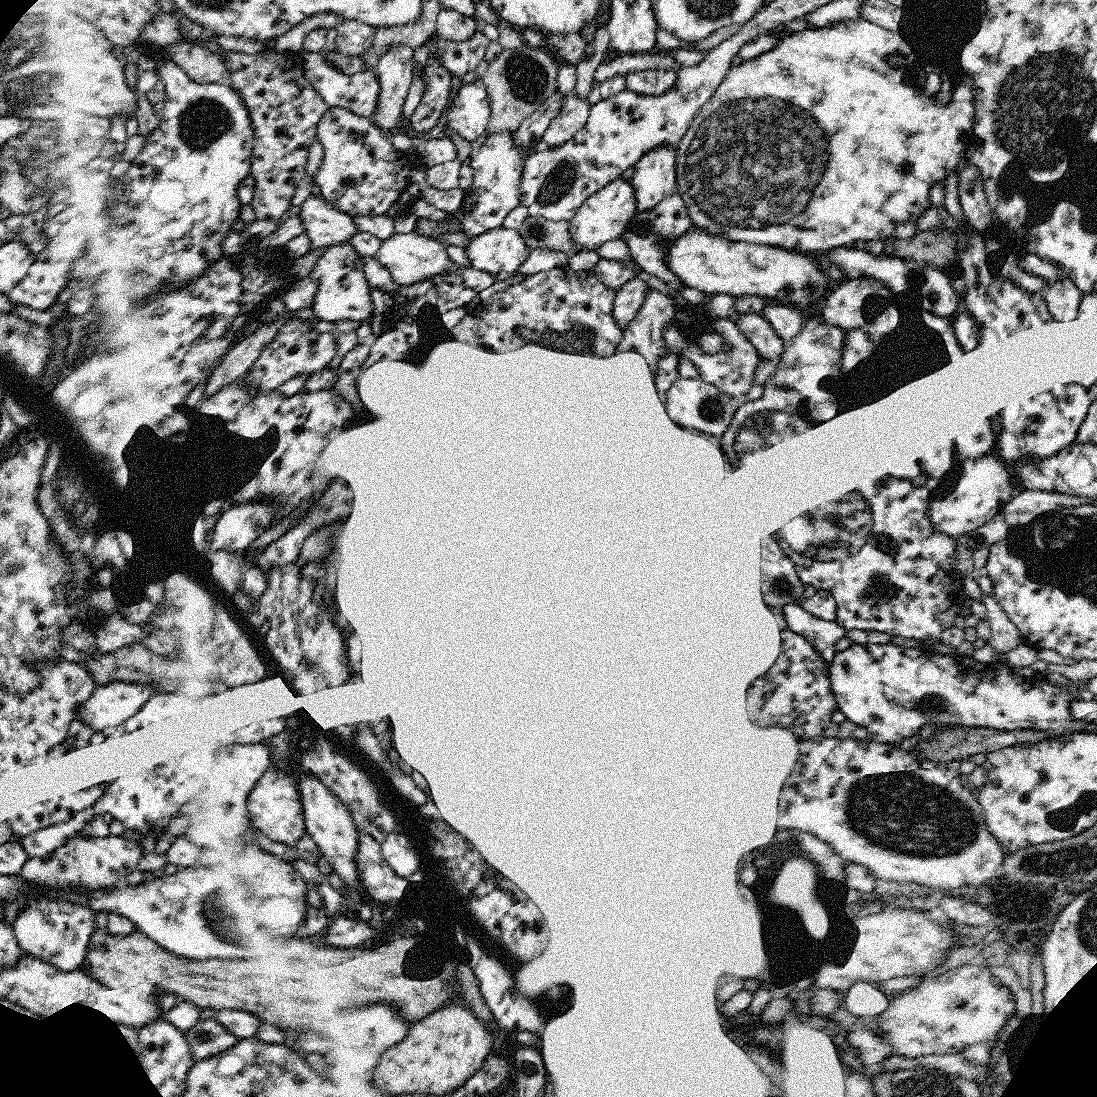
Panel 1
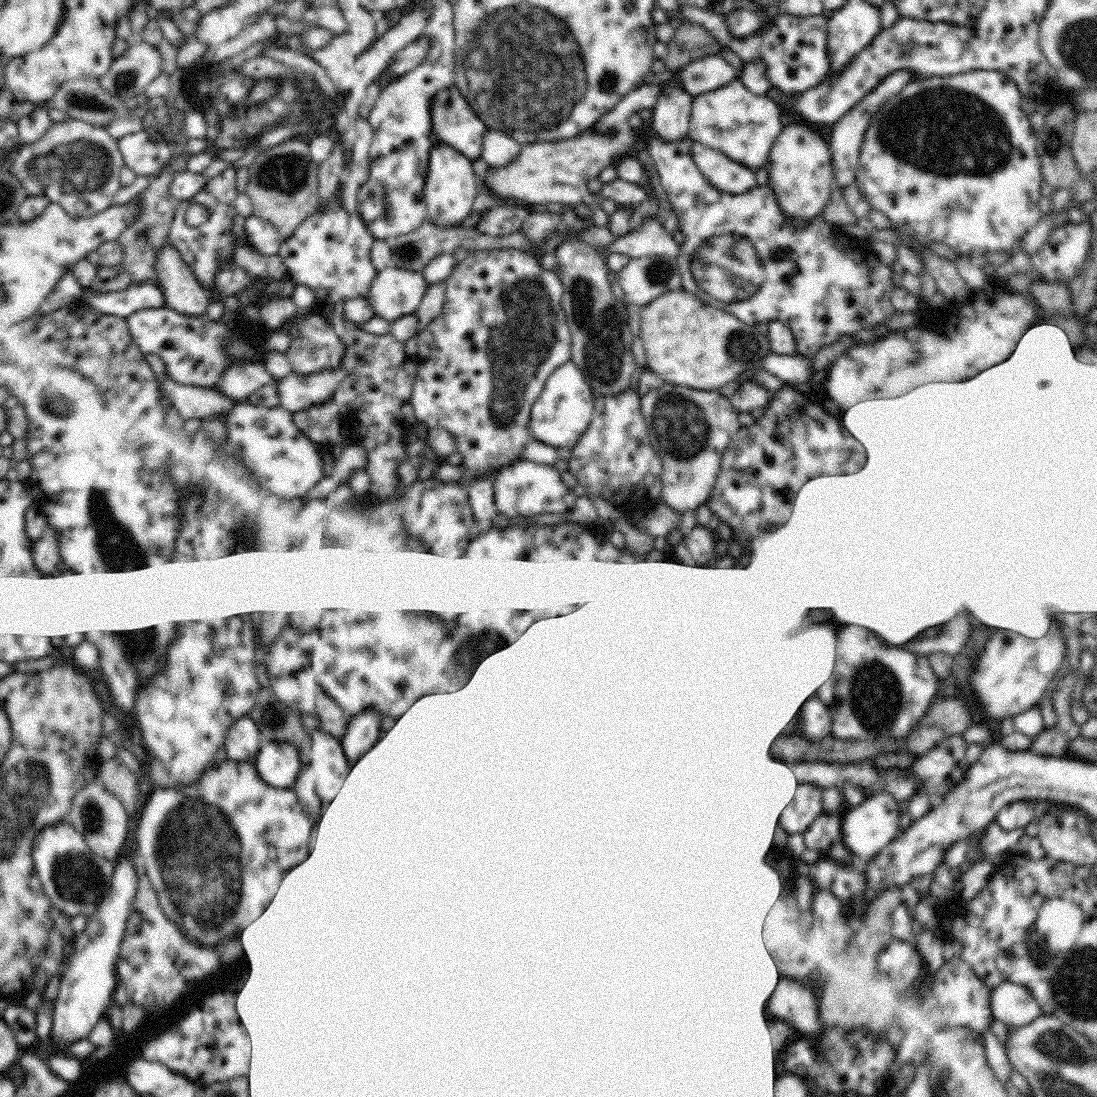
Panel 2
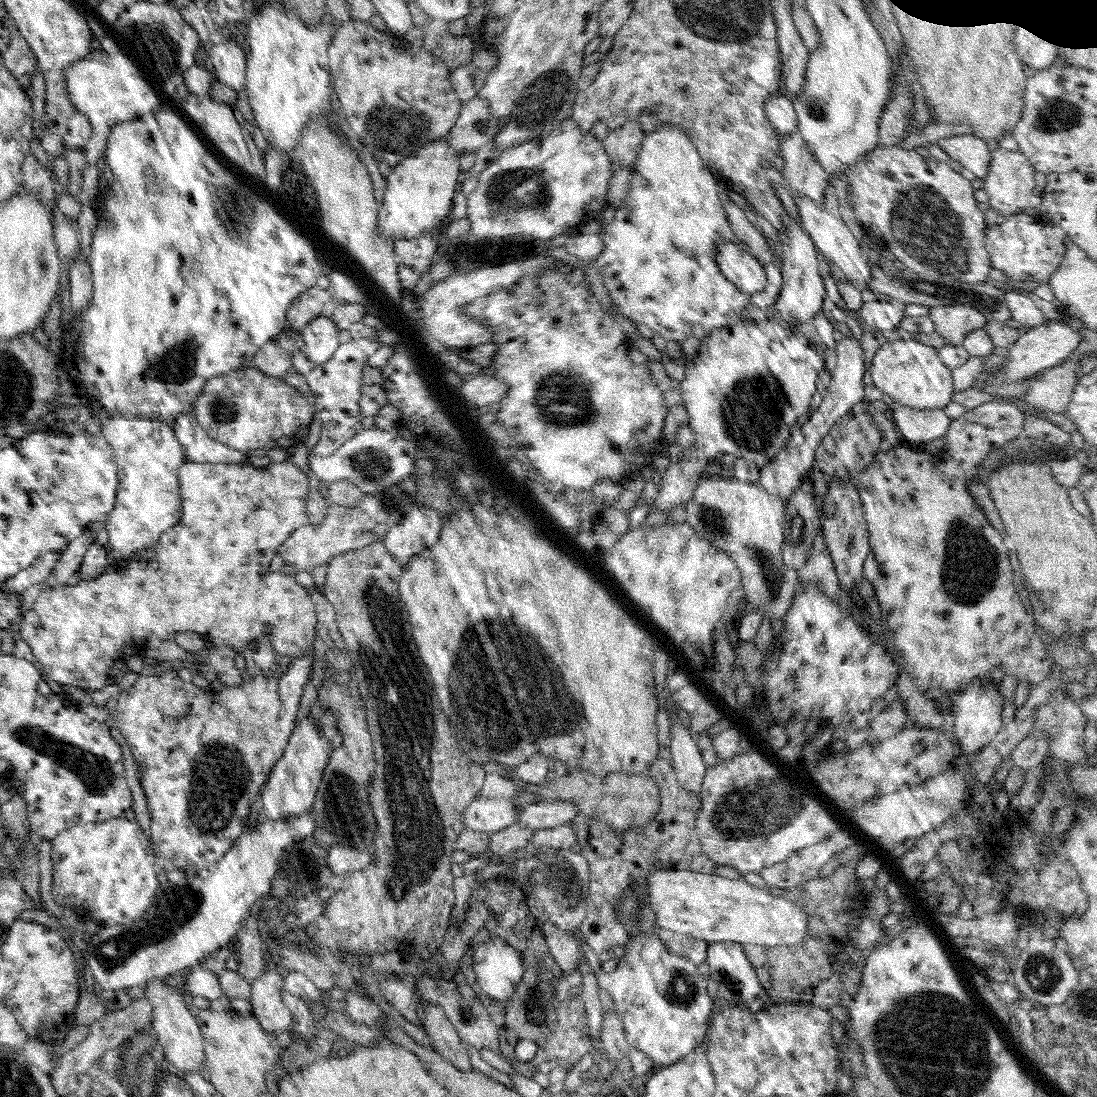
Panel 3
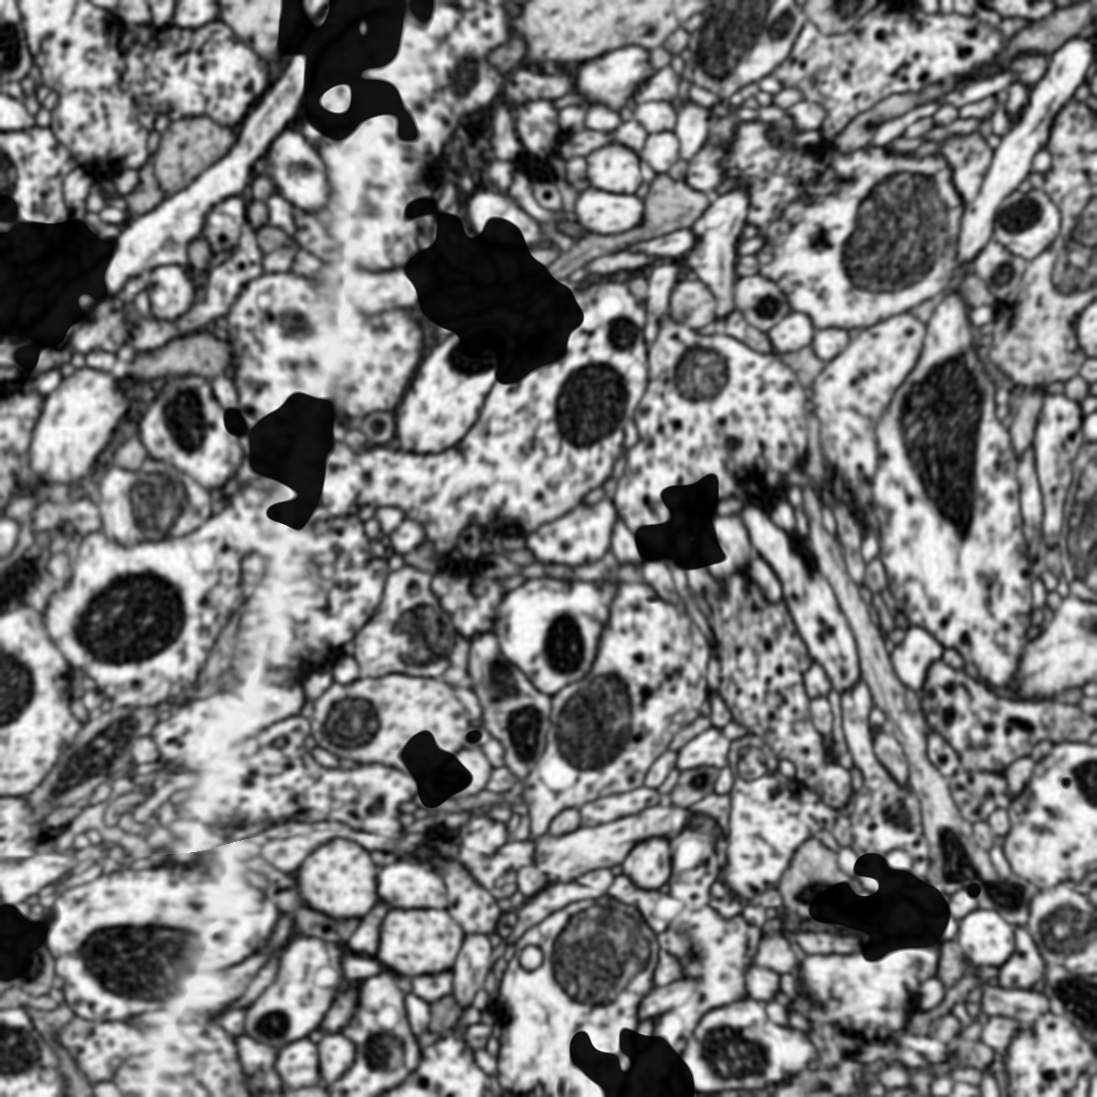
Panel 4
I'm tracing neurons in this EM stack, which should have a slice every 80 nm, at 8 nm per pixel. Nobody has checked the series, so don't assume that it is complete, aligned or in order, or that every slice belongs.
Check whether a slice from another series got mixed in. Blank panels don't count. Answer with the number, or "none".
3

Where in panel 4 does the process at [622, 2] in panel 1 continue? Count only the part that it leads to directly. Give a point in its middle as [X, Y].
[762, 983]

